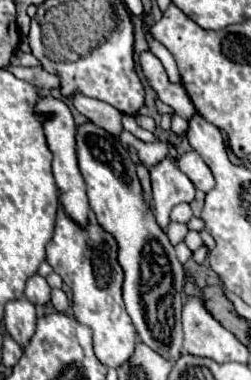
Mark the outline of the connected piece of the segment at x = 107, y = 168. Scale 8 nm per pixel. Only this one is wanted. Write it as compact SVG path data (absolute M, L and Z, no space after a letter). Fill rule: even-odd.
M84 122L76 128L76 154L80 174L86 182L90 210L94 212L96 222L118 240L118 262L126 272L122 288L126 312L130 314L140 340L174 362L182 352L180 310L184 286L184 268L176 258L174 246L158 228L154 212L146 206L136 166L118 138L114 142L114 136L110 136L104 128Z

